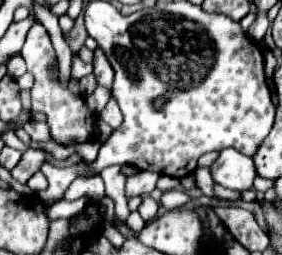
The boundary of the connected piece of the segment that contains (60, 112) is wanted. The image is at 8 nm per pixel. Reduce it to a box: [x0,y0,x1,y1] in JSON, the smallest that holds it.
[21,24,97,144]

